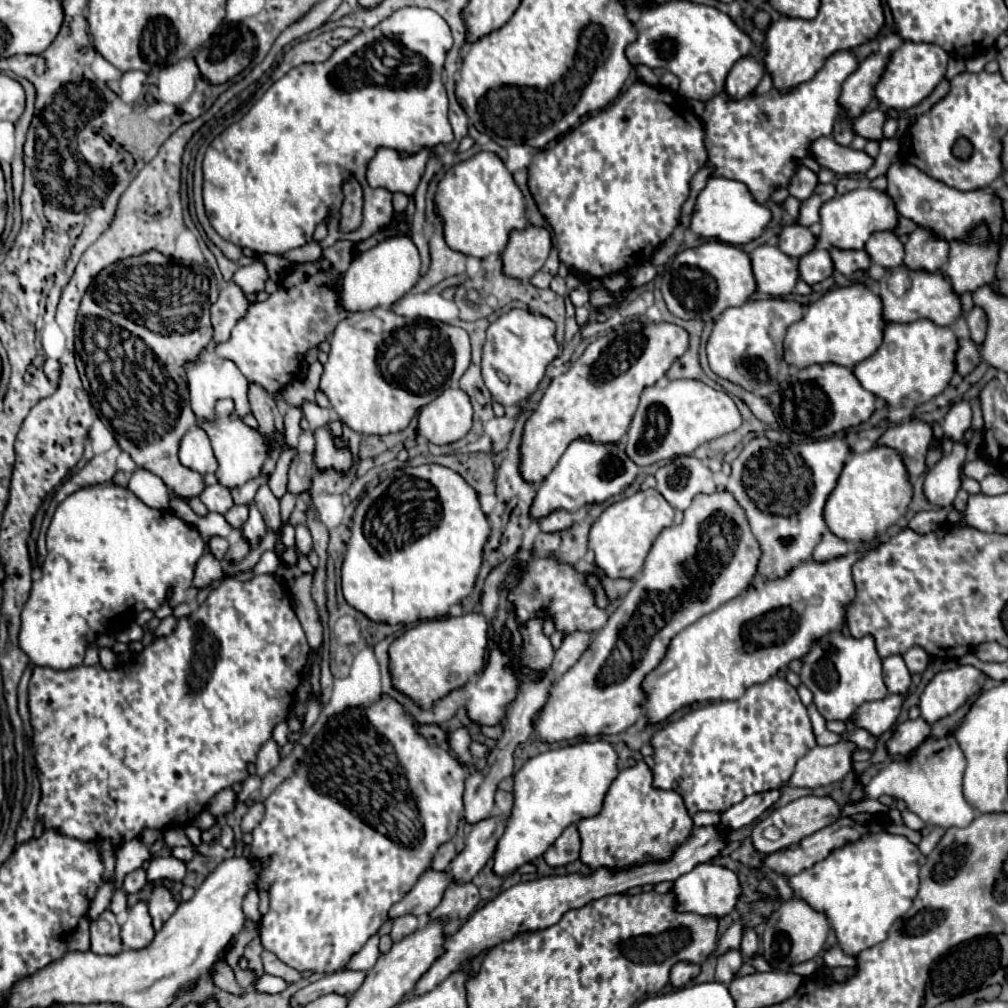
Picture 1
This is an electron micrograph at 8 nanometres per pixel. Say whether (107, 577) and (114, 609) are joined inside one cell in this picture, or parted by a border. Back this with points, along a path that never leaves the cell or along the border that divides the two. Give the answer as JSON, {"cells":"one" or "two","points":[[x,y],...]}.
{"cells":"one","points":[[117,603]]}

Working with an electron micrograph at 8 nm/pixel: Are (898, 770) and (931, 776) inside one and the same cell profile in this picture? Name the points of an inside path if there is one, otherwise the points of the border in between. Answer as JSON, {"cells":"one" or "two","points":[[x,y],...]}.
{"cells":"one","points":[[918,765]]}

